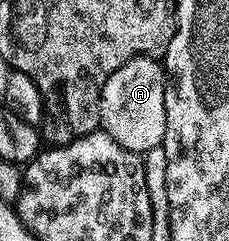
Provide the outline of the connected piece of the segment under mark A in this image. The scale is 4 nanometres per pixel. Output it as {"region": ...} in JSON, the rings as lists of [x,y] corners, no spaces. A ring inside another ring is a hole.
{"region":[[[139,56],[128,60],[108,76],[100,92],[99,127],[109,138],[116,140],[120,148],[145,156],[164,140],[167,85],[165,65],[157,57]]]}

